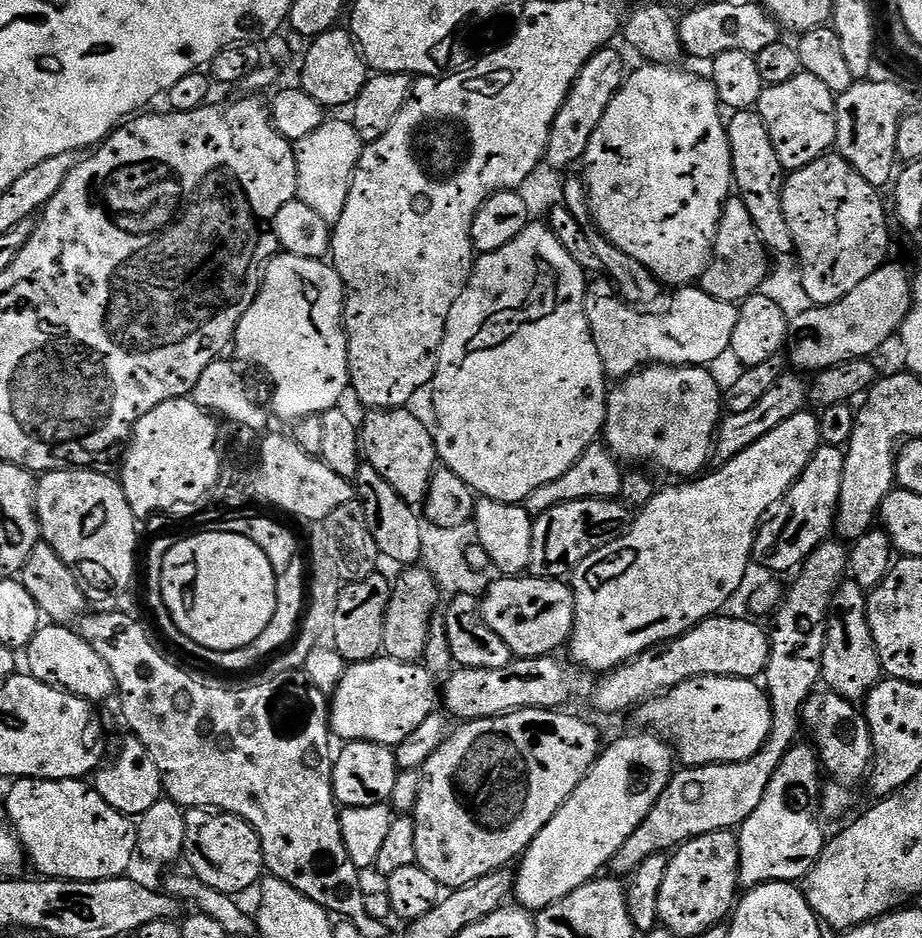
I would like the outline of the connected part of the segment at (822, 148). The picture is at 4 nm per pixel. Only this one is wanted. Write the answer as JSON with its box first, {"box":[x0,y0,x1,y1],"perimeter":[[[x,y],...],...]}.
{"box":[754,70,836,172],"perimeter":[[[803,70],[790,78],[790,82],[765,87],[754,110],[762,118],[766,134],[770,134],[770,142],[778,153],[778,162],[782,162],[788,172],[810,166],[810,162],[833,151],[836,142],[836,96],[826,90],[826,85],[818,82],[818,78]]]}

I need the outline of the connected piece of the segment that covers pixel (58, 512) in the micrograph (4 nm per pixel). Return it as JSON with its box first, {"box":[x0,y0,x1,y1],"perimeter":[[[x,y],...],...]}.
{"box":[36,470,138,601],"perimeter":[[[65,470],[46,472],[36,485],[36,518],[40,521],[43,543],[51,546],[76,575],[80,589],[89,601],[115,601],[120,592],[133,587],[132,575],[136,572],[136,524],[138,518],[126,502],[124,485],[119,479],[103,476],[100,470]]]}

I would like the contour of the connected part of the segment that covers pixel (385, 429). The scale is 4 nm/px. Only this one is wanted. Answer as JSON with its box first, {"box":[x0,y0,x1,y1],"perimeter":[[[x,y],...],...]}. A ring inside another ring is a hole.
{"box":[358,407,438,506],"perimeter":[[[402,407],[369,411],[368,417],[358,424],[360,447],[363,459],[374,466],[390,486],[394,486],[407,504],[420,506],[428,496],[428,484],[437,467],[438,457],[433,429],[428,429],[414,413],[408,411],[412,410]]]}

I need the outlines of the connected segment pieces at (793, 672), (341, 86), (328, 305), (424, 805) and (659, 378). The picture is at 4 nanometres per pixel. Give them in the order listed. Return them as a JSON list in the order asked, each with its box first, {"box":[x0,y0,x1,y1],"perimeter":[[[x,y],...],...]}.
[{"box":[610,538,849,877],"perimeter":[[[832,538],[819,544],[800,565],[792,589],[783,593],[780,606],[771,617],[770,658],[762,680],[770,702],[772,725],[762,750],[737,764],[707,764],[701,768],[684,766],[673,771],[666,790],[662,790],[650,814],[646,814],[642,826],[638,826],[638,830],[626,838],[622,850],[614,854],[610,868],[617,872],[613,872],[617,877],[631,877],[646,858],[671,853],[694,836],[739,829],[746,818],[758,810],[758,802],[762,802],[762,794],[766,794],[766,786],[770,786],[770,778],[774,778],[782,758],[797,743],[799,736],[796,735],[802,732],[803,706],[821,683],[828,607],[832,605],[832,595],[846,579],[848,553],[849,549],[843,543]]]},{"box":[299,26,370,110],"perimeter":[[[337,26],[326,34],[315,37],[307,45],[302,57],[304,65],[300,68],[299,87],[303,88],[314,102],[321,104],[325,110],[350,106],[358,98],[362,86],[366,86],[370,69],[360,54],[360,48],[347,27]]]},{"box":[234,251,350,422],"perimeter":[[[281,251],[273,256],[264,265],[264,275],[260,281],[260,292],[254,298],[250,310],[246,310],[246,314],[242,314],[242,320],[238,322],[234,337],[234,352],[235,348],[237,356],[235,356],[235,359],[237,361],[245,360],[248,364],[257,364],[268,375],[268,380],[272,383],[272,408],[276,411],[278,419],[295,422],[307,416],[321,415],[330,411],[331,408],[337,407],[341,403],[340,399],[343,398],[344,391],[346,393],[349,391],[350,381],[348,378],[348,336],[344,332],[344,283],[340,281],[340,276],[336,269],[332,267],[331,263],[324,260],[298,258],[286,251]]]},{"box":[414,708,602,890],"perimeter":[[[523,708],[517,712],[508,712],[504,716],[461,723],[456,726],[460,728],[453,727],[449,731],[448,736],[442,742],[442,746],[438,746],[434,750],[434,754],[430,754],[430,758],[424,763],[424,767],[419,769],[420,789],[418,790],[418,802],[414,813],[416,864],[422,870],[426,870],[426,874],[430,874],[430,878],[434,878],[434,882],[438,882],[441,889],[451,890],[466,886],[486,874],[509,867],[513,861],[523,856],[526,849],[532,845],[532,839],[542,830],[542,826],[546,826],[546,822],[550,822],[550,818],[554,818],[554,814],[558,814],[558,810],[564,805],[566,798],[570,798],[570,794],[574,794],[574,790],[582,782],[584,775],[592,769],[593,762],[596,761],[596,757],[602,751],[600,736],[596,733],[594,725],[587,724],[586,721],[579,720],[576,716],[567,716],[566,713],[567,711],[564,710],[550,708]]]},{"box":[602,366,722,478],"perimeter":[[[649,366],[640,369],[632,376],[625,376],[608,393],[608,405],[606,406],[606,418],[604,419],[604,430],[602,433],[603,443],[615,454],[616,459],[628,466],[648,466],[653,464],[656,468],[661,468],[664,472],[676,476],[672,478],[696,478],[709,467],[708,459],[711,461],[714,456],[714,441],[716,430],[720,426],[722,419],[722,388],[716,385],[716,380],[711,376],[709,369],[704,366],[689,366],[686,368],[669,368],[667,366]]]}]

